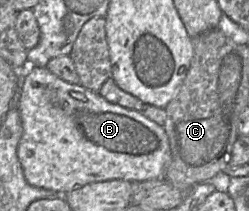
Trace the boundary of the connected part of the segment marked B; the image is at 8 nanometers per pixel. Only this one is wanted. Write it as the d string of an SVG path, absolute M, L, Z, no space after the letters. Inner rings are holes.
M32 67L21 79L17 106L23 126L17 156L27 183L33 187L66 195L87 184L109 180L144 182L164 177L171 151L163 128L141 112L111 103L81 84L70 84L46 67Z

